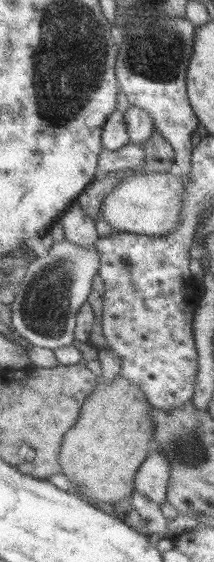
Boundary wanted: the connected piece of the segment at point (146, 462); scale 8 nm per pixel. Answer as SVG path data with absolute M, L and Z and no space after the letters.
M154 450L147 455L134 474L134 489L157 504L166 501L166 490L170 475L167 457Z

